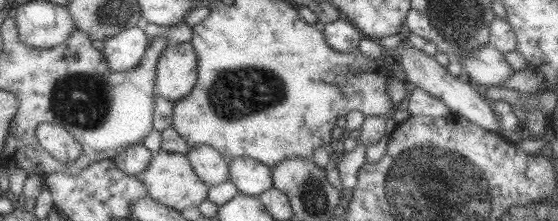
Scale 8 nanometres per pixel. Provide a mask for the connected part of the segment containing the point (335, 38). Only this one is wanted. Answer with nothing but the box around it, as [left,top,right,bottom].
[322,17,364,54]

